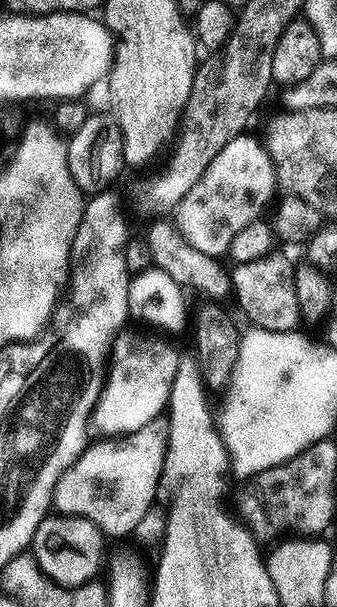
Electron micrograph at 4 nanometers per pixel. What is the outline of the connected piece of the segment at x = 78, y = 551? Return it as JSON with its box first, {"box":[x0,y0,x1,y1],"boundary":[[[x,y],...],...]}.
{"box":[32,514,104,587],"boundary":[[[47,514],[36,529],[32,553],[40,569],[51,579],[64,587],[79,587],[82,583],[91,582],[98,570],[103,570],[102,542],[104,536],[92,521],[75,515]]]}

